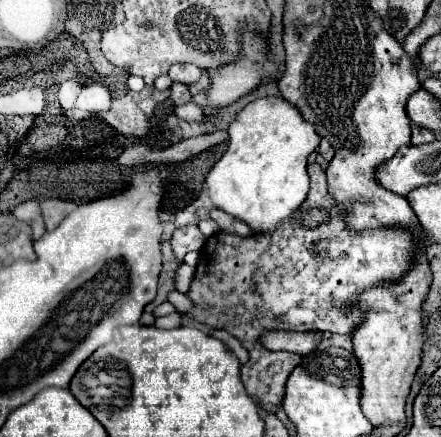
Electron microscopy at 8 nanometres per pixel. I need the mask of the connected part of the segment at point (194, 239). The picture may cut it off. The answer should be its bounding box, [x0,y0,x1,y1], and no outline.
[171,224,203,262]

